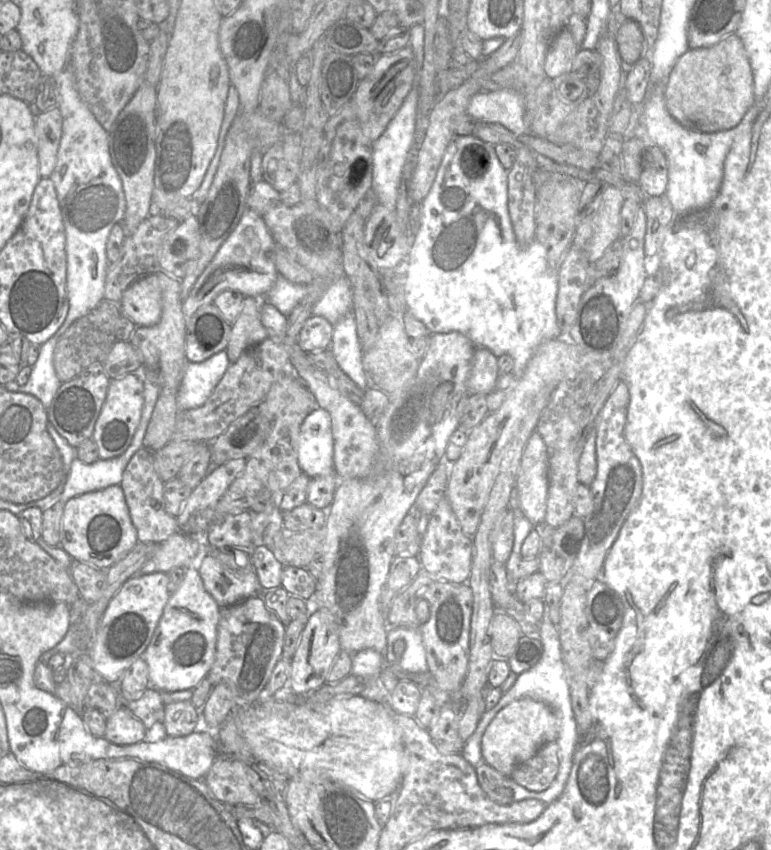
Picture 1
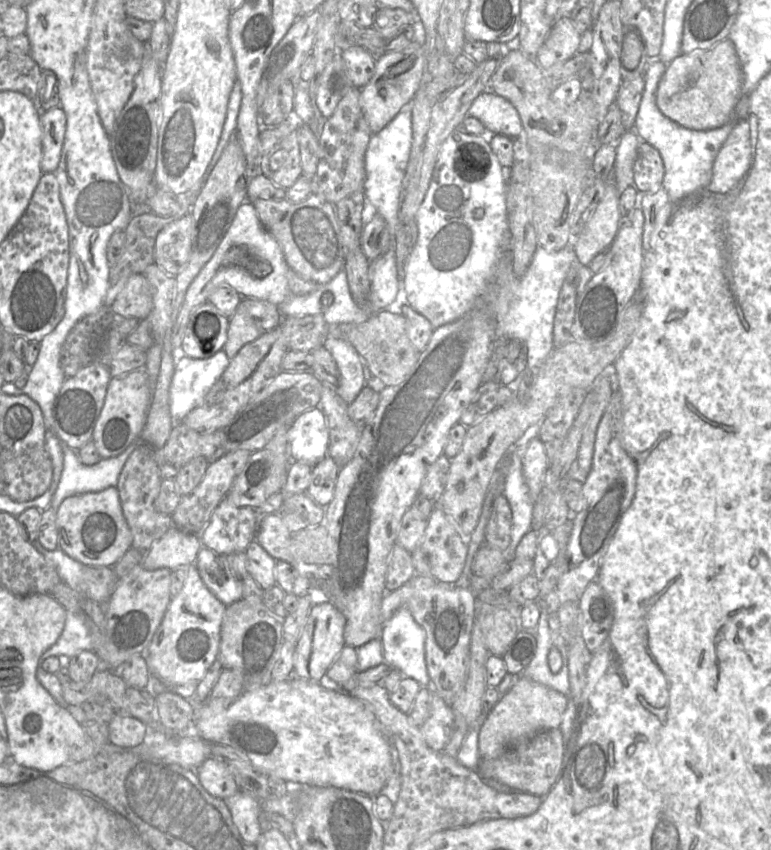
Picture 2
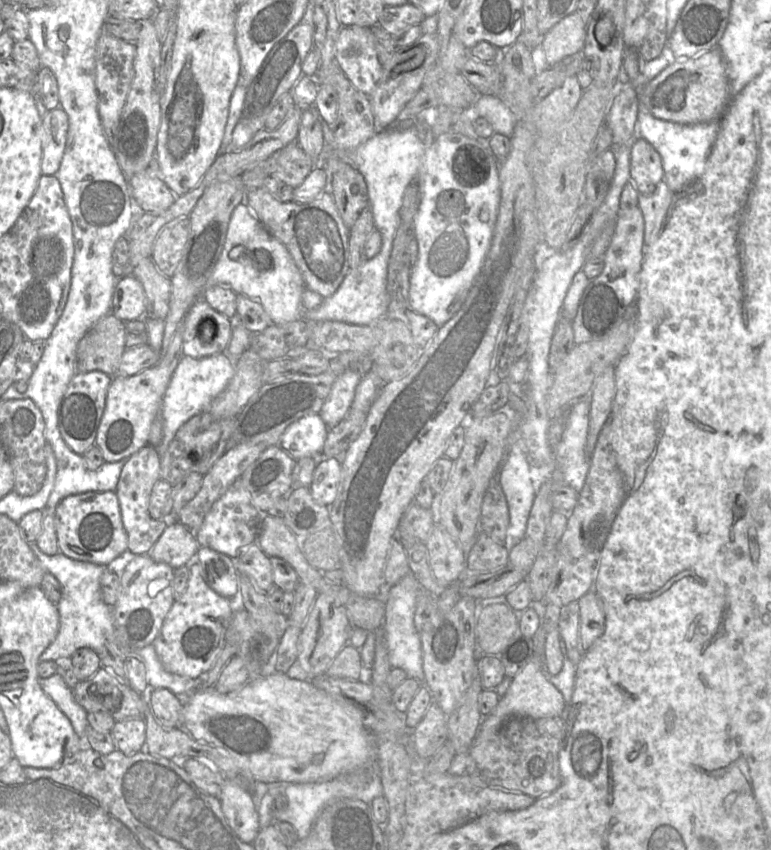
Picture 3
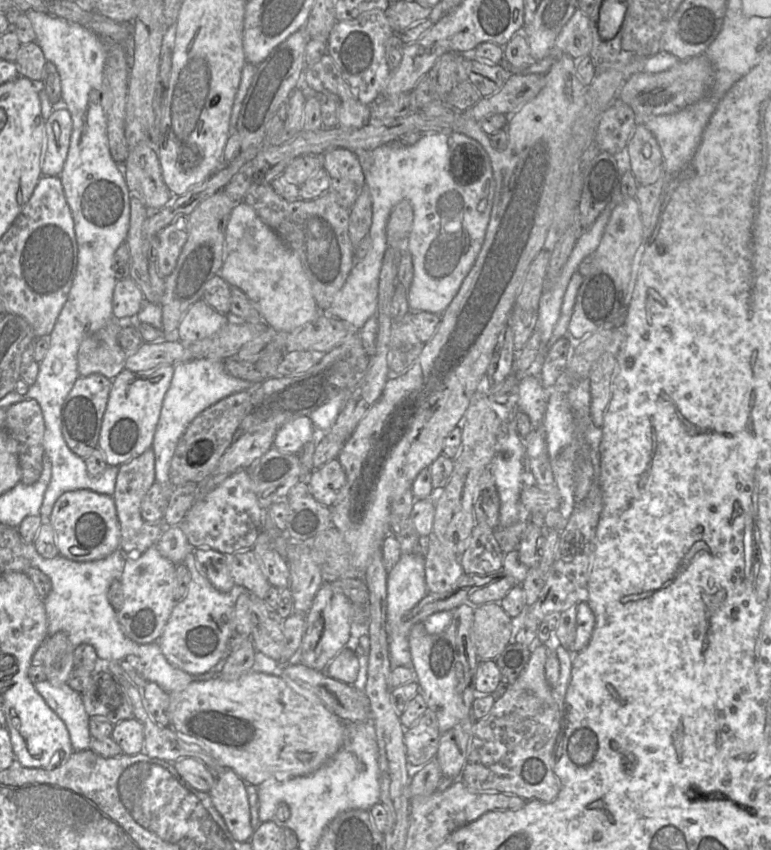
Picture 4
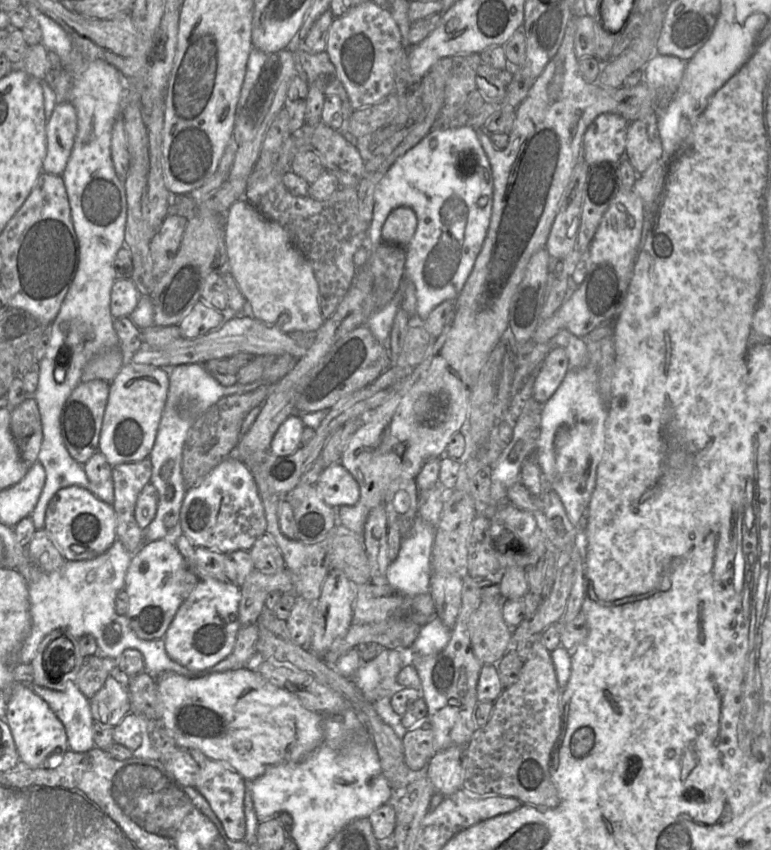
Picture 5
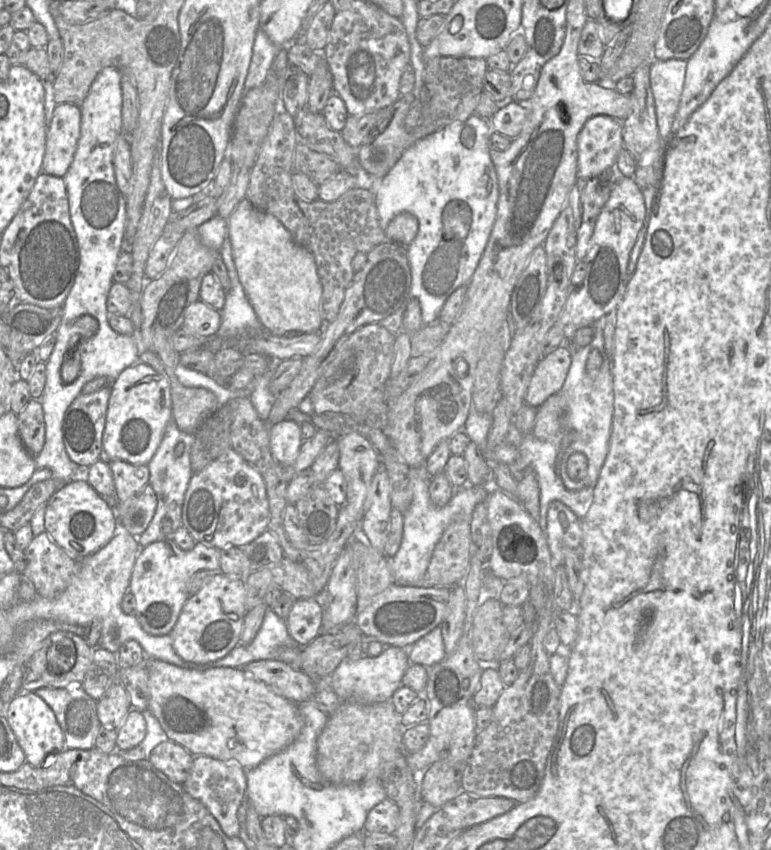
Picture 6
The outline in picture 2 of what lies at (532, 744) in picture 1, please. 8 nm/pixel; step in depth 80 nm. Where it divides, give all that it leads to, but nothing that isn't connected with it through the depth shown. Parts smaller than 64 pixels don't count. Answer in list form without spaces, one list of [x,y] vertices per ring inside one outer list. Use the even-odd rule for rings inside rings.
[[[519,676],[505,694],[500,694],[500,700],[487,714],[479,732],[480,757],[496,759],[509,748],[527,741],[540,731],[559,728],[566,707],[567,698],[561,692]]]

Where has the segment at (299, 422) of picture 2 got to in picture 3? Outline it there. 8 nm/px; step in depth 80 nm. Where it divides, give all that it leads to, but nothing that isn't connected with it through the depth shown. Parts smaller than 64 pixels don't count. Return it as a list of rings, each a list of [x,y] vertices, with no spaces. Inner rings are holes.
[[[319,413],[308,414],[291,423],[277,444],[295,460],[308,456],[319,457],[328,431]]]

